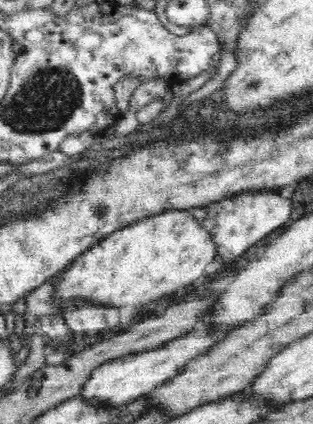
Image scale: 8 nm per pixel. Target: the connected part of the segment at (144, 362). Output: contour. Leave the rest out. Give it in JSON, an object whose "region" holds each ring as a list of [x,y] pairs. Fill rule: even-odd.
{"region":[[[198,325],[187,334],[168,341],[161,347],[108,361],[92,371],[90,379],[86,381],[85,385],[82,385],[79,397],[92,407],[121,408],[136,401],[142,395],[150,393],[158,385],[162,385],[167,378],[174,377],[178,373],[178,369],[182,369],[191,358],[206,353],[211,345],[221,340],[226,334],[227,332],[218,332],[214,335],[208,335],[205,328]]]}

